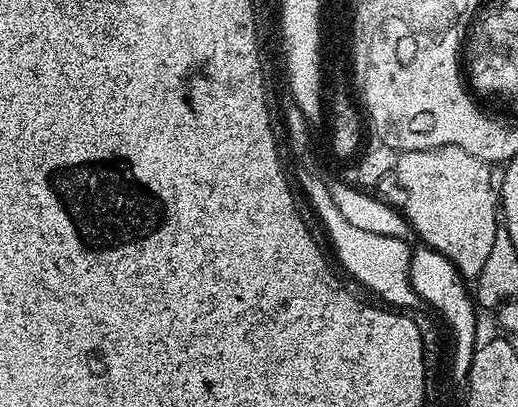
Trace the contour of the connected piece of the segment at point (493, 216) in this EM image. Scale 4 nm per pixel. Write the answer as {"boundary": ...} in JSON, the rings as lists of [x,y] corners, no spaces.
{"boundary":[[[455,145],[439,149],[399,152],[398,182],[404,194],[404,216],[410,228],[423,246],[442,253],[458,269],[465,279],[476,279],[484,269],[484,262],[496,243],[496,231],[500,228],[500,209],[496,204],[496,184],[490,178],[491,166],[476,155]]]}

